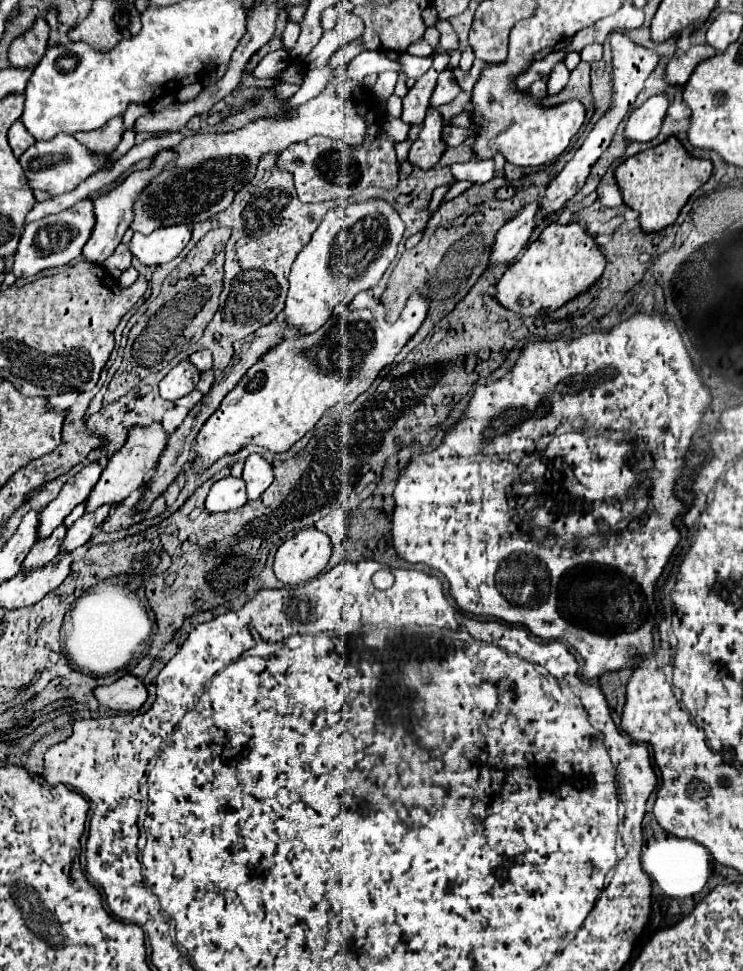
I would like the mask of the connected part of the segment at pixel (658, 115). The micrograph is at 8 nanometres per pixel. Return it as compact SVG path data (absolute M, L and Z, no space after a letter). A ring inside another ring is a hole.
M665 93L653 95L641 107L637 107L625 125L625 139L629 141L651 141L659 135L663 117L669 107L669 97Z

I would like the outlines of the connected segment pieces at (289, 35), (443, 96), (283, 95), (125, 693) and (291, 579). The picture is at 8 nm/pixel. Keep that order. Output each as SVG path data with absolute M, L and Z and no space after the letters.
M287 21L287 27L285 27L285 51L291 53L295 43L297 43L297 37L299 37L299 25L297 23L289 23Z
M445 69L441 75L439 75L439 81L437 81L437 87L431 95L431 107L439 107L439 105L445 105L449 101L453 101L457 95L459 95L461 87L457 83L457 79L453 77L451 69Z
M280 83L272 87L273 91L279 99L288 99L293 96L300 86L291 83Z
M125 673L111 685L97 687L93 693L101 705L113 711L127 711L127 713L137 711L147 699L147 689L143 681L129 673Z
M303 529L287 539L275 553L275 577L285 585L313 579L329 563L329 535L317 529Z

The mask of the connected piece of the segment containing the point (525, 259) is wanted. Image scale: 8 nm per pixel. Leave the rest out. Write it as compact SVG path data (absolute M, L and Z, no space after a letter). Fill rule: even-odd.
M551 223L543 229L537 241L533 241L521 259L511 263L497 281L495 299L519 315L537 315L541 311L553 311L565 301L585 291L603 273L605 259L593 237L577 223L559 225Z

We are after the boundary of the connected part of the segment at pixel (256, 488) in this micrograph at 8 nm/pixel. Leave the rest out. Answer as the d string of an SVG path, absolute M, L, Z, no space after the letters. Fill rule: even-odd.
M251 453L245 461L243 479L247 483L247 499L257 499L273 483L273 465L259 453Z

